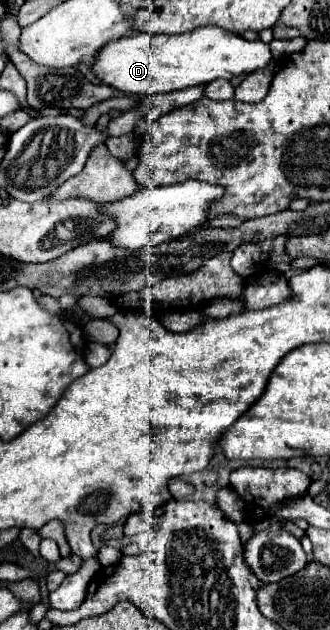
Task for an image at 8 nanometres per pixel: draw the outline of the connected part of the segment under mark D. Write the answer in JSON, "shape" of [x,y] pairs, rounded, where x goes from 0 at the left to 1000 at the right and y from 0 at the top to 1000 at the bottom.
{"shape":[[[618,40],[545,56],[455,56],[424,49],[394,59],[370,59],[327,68],[297,84],[279,110],[297,125],[358,144],[406,151],[473,151],[594,135],[630,135],[648,125],[758,119],[776,110],[806,106],[818,94],[824,87],[806,68],[745,65],[733,56],[673,49],[673,43],[661,46],[661,40]]]}

